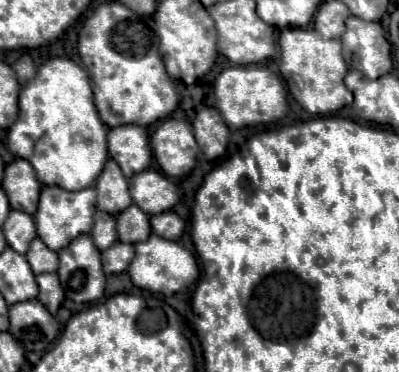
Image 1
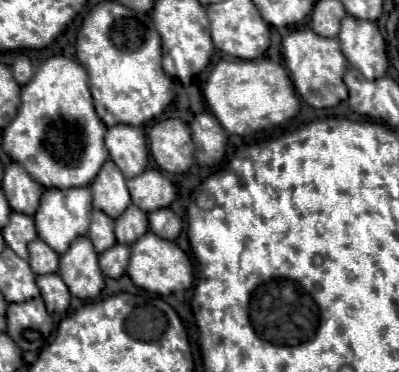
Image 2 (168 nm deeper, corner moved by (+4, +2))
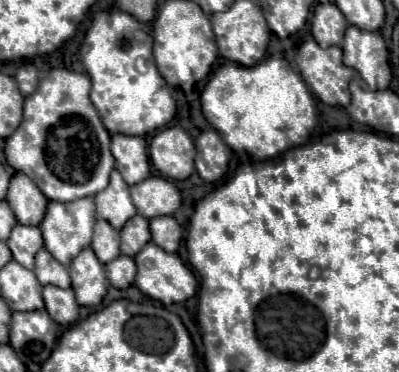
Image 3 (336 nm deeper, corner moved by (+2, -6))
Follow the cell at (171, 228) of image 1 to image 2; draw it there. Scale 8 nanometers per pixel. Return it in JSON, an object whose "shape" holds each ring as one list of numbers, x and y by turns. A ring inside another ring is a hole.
{"shape":[[160,208,156,212,150,212,148,220,150,220,150,230,156,232,160,238,176,240,181,233,182,220,170,208]]}

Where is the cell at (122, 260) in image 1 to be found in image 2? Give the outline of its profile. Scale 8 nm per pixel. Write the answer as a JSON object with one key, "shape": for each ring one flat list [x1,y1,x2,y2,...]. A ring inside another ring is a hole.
{"shape":[[114,244,112,248,104,250,100,254,102,272,110,278,120,278,128,266,128,256,130,256,130,246,126,244]]}

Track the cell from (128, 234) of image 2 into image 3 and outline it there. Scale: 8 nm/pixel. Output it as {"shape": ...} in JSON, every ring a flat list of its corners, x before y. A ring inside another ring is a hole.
{"shape":[[136,214,134,218,130,218,124,228,120,230,122,236,122,244,120,250,126,256,136,256,148,242,150,242,150,228,148,228,148,218]]}

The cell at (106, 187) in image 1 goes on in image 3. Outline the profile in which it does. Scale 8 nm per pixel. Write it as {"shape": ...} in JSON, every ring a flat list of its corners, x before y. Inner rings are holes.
{"shape":[[118,170,110,174,106,190,98,192,94,196,94,202,96,202,96,216,110,222,114,230,120,230,126,224,126,220,130,220,136,214,136,208,130,200,128,184,122,180]]}

